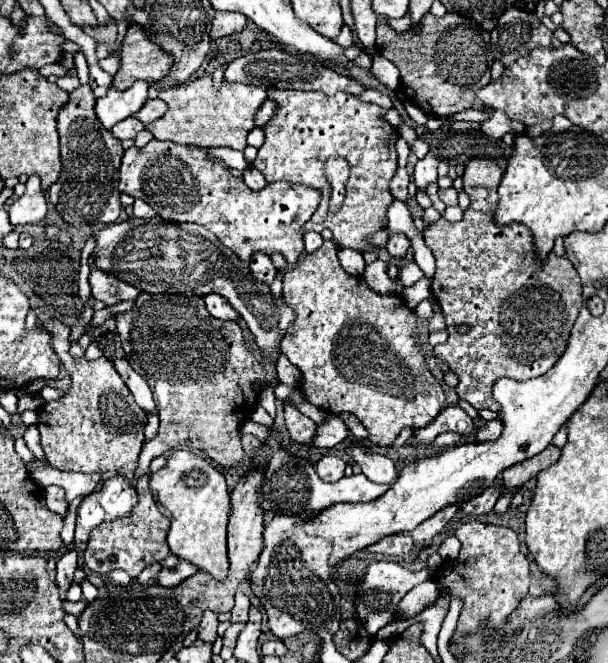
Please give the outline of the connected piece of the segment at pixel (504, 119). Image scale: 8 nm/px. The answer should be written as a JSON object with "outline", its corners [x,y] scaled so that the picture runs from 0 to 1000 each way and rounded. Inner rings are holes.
{"outline":[[[817,166],[801,184],[791,187],[791,199],[798,205],[808,205],[808,208],[827,208],[834,199],[840,199],[840,202],[860,202],[860,196],[863,196],[860,187],[844,184],[824,166]]]}

